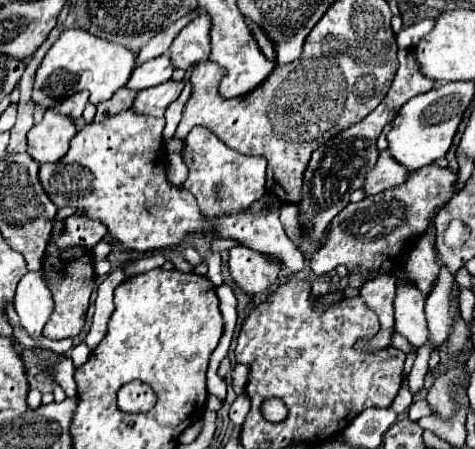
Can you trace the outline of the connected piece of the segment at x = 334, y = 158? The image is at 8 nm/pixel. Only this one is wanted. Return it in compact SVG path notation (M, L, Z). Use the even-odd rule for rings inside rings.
M399 49L397 59L399 59L397 75L395 75L393 85L387 91L385 99L379 103L379 107L375 111L371 111L357 125L353 125L353 127L341 131L339 135L335 135L333 139L329 139L327 145L321 145L319 149L315 149L311 163L305 169L303 199L299 203L299 221L301 221L307 237L313 243L319 243L319 239L323 237L331 219L343 207L347 207L351 191L363 187L363 179L367 179L367 171L371 171L371 167L375 167L375 163L379 159L379 149L375 147L375 143L377 143L377 137L381 135L383 127L397 117L397 111L411 97L431 91L435 85L433 79L425 79L425 75L419 71L419 63L415 63L415 49ZM311 223L313 223L313 231L311 231Z

